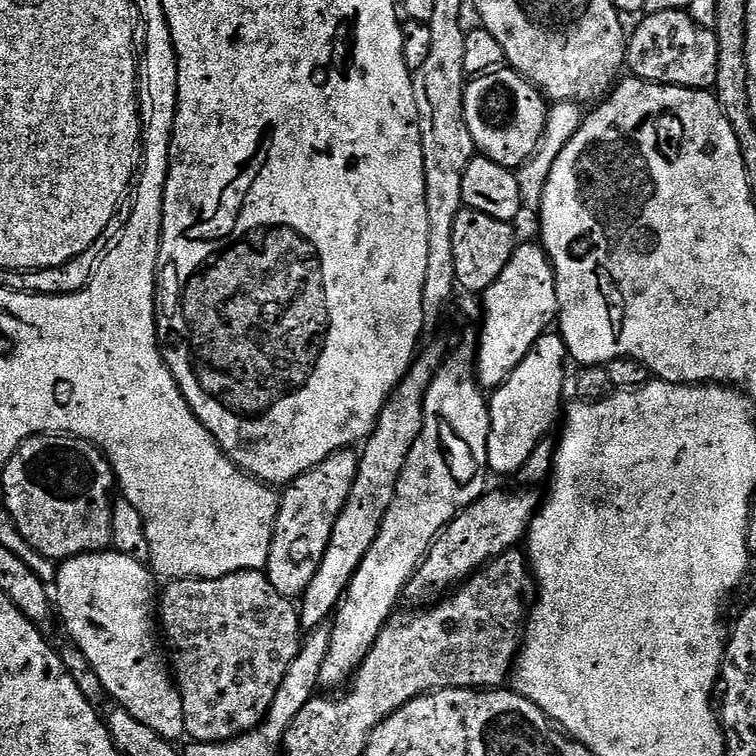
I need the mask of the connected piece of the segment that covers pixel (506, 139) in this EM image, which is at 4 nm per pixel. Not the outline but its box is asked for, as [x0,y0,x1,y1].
[464,66,549,170]

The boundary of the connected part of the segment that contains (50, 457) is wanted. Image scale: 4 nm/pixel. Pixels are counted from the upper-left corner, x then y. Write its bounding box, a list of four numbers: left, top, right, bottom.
[2,436,118,562]

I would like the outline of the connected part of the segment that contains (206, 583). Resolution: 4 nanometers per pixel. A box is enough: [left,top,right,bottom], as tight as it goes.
[158,570,302,744]

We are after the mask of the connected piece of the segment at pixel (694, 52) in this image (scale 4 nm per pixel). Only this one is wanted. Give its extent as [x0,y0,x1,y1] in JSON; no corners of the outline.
[626,10,718,89]

